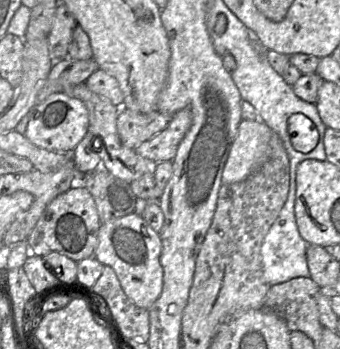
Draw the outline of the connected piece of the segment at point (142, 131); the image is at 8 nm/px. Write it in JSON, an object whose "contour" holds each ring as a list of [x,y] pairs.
{"contour":[[[122,107],[116,125],[122,143],[129,148],[136,148],[165,129],[171,119],[172,116],[158,109],[141,113]]]}

